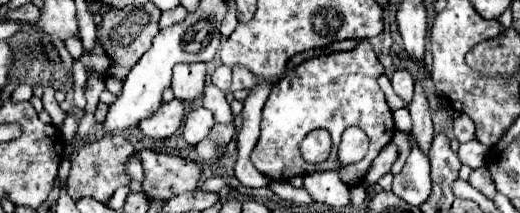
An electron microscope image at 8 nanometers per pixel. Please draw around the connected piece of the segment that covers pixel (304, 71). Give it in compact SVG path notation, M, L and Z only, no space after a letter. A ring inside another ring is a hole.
M363 40L357 48L349 52L333 52L309 58L295 66L285 78L277 82L277 86L273 86L263 106L261 136L251 152L253 166L267 178L279 182L287 182L295 176L305 176L311 172L337 170L341 174L341 180L347 182L347 186L357 186L365 176L367 168L371 166L371 162L375 160L375 156L379 154L379 150L385 144L389 144L395 134L393 114L385 102L381 88L377 86L379 74L383 74L383 66L369 40ZM347 126L361 128L369 136L371 146L361 162L341 166L341 162L337 162L337 146ZM315 128L329 130L335 144L331 156L321 164L309 164L299 154L301 140Z

